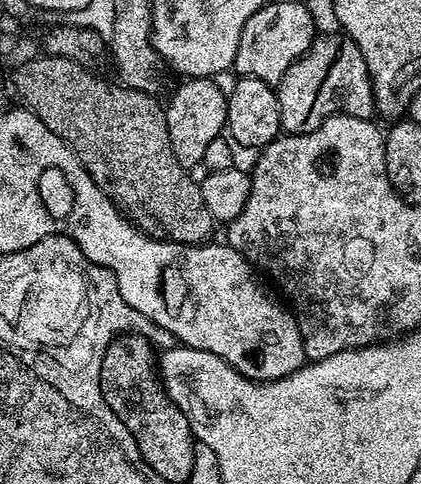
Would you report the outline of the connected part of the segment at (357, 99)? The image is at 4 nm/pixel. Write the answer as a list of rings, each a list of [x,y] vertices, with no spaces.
[[[328,32],[326,42],[332,42],[334,52],[340,52],[340,54],[334,54],[332,62],[328,62],[326,68],[322,68],[322,66],[318,68],[318,70],[324,70],[324,76],[318,84],[318,90],[314,92],[314,100],[312,100],[312,106],[306,116],[306,122],[310,122],[310,126],[306,124],[304,134],[314,132],[328,118],[332,118],[336,114],[350,114],[353,118],[371,119],[376,110],[373,76],[369,73],[364,53],[358,48],[356,41],[344,32],[340,32],[340,40],[338,40],[338,32]]]

